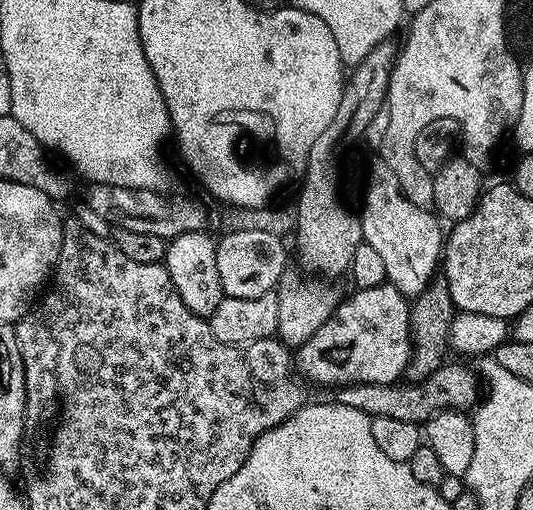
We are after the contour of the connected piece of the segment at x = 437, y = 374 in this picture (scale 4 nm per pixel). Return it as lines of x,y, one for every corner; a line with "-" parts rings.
449,361
438,367
436,371
421,382
401,380
390,384
354,384
353,386
338,386
334,390
334,400
338,404
346,404
346,408
358,408
358,412
366,412
371,418
391,416
394,420
410,420
417,424
427,424
438,412
443,410
471,411
481,401
482,382
477,371
468,366
459,366

